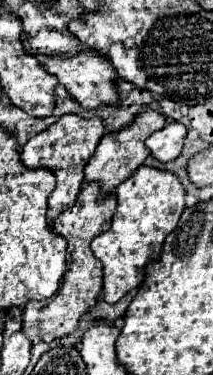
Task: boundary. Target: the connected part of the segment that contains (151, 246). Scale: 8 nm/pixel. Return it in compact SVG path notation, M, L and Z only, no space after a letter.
M141 165L117 187L117 211L111 219L109 231L91 241L95 257L103 263L103 299L117 303L125 293L139 287L143 281L143 267L149 259L157 259L165 237L177 227L185 209L185 189L179 177L171 171Z

